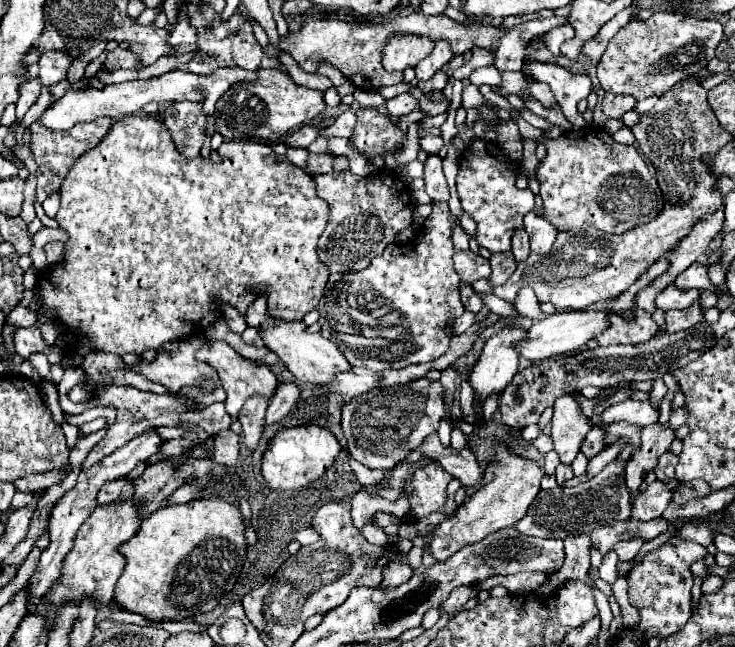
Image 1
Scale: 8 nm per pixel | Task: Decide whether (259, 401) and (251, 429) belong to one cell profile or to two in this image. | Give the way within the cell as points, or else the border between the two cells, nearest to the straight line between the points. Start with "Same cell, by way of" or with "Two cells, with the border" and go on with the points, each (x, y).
Same cell, by way of (257, 416)

